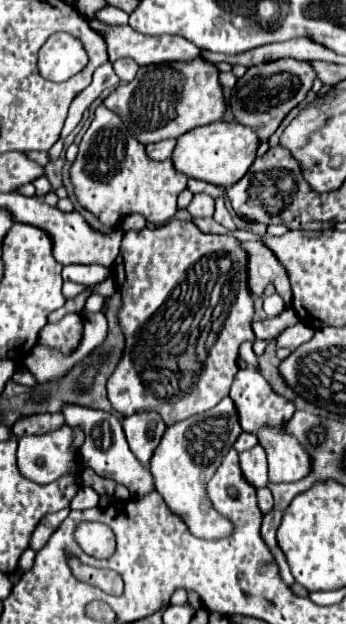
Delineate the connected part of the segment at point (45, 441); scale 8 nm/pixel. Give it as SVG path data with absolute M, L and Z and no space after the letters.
M60 426L46 434L22 436L18 442L18 468L34 482L52 482L68 470L84 470L80 458L70 454L72 430Z

